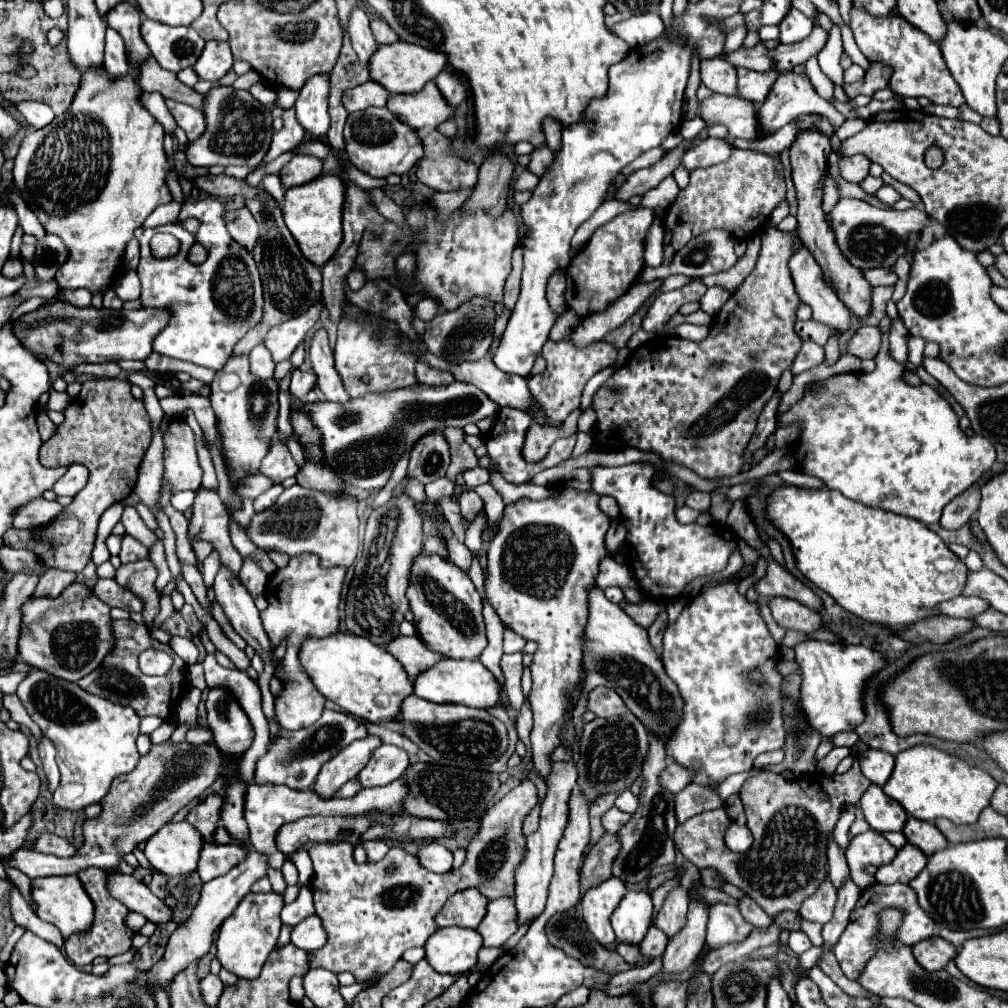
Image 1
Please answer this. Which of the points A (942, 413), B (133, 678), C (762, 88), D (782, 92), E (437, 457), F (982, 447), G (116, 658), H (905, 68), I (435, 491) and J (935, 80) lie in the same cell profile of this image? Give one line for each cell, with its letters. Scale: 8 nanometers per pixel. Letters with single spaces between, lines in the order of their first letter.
A F
B G
C
D
E
H J
I

